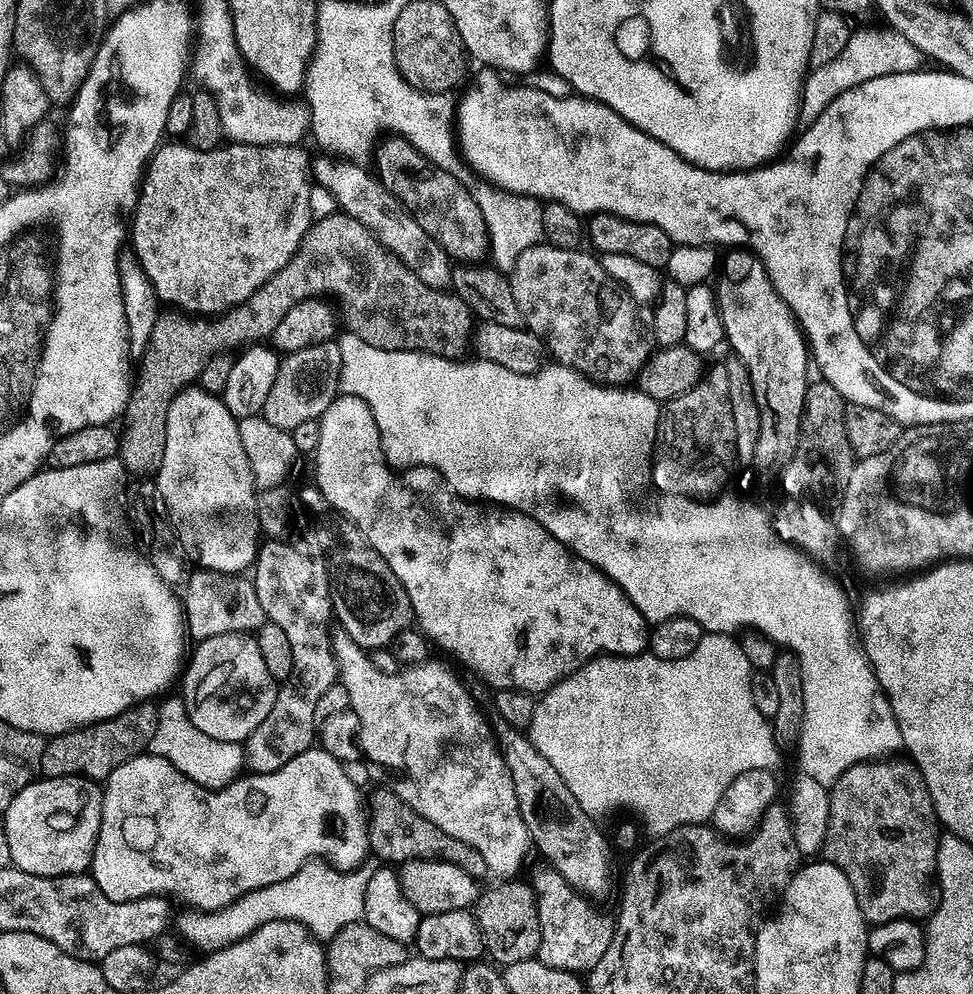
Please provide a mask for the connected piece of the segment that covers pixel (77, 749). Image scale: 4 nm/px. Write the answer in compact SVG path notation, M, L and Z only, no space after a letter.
M145 702L109 720L51 737L42 750L40 772L45 777L84 776L97 782L107 781L108 775L118 770L122 762L148 752L148 744L154 738L157 711L155 703Z

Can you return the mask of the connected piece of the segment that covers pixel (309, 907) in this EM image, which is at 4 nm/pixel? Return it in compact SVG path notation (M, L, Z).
M314 884L308 890L286 890L286 894L272 890L274 886L247 892L233 904L227 904L216 912L184 910L188 912L179 913L178 916L178 924L188 924L183 939L193 949L201 948L201 953L217 952L219 948L225 948L228 944L246 938L258 926L268 922L268 916L283 916L285 920L297 920L299 924L304 924L313 936L331 938L338 934L338 930L345 928L344 920L354 924L364 915L364 908L352 910L352 890L318 890Z

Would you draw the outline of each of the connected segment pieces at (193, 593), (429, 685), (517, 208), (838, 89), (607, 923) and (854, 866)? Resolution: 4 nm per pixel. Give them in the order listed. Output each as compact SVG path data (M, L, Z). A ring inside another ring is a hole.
M197 569L190 575L182 594L187 635L199 642L220 633L257 631L266 621L261 603L258 602L255 583L246 576Z
M333 627L330 637L332 639L332 653L336 659L338 682L342 686L346 686L349 709L358 718L358 726L360 727L358 743L363 759L365 761L367 759L373 760L378 767L389 768L390 771L396 772L396 781L391 781L390 787L398 794L398 798L402 798L402 802L406 802L406 806L410 806L415 812L422 814L422 818L426 818L426 822L434 822L434 826L438 826L438 830L446 830L446 834L450 834L450 838L458 838L458 842L466 842L466 846L474 846L474 850L478 850L478 854L482 854L488 871L493 877L495 875L496 878L515 877L519 873L516 871L523 866L528 852L533 851L532 839L526 830L526 822L522 822L522 814L518 810L518 794L514 794L514 782L510 778L510 770L497 745L493 725L491 723L488 725L483 710L476 705L476 700L468 693L467 686L446 665L439 664L435 658L429 658L422 664L401 667L399 671L383 673L371 665L367 651L360 648L358 642L354 642L354 638L350 638L350 634L346 634L344 628Z
M487 182L476 183L480 184L473 183L470 191L474 202L478 202L478 210L482 210L482 218L486 218L491 263L498 271L511 274L514 270L514 262L518 262L522 250L530 250L530 246L544 240L542 230L544 204L534 196L516 196Z
M889 26L882 28L859 28L852 33L850 42L842 49L842 54L834 58L834 62L826 62L826 66L812 68L804 77L804 94L800 97L801 125L813 124L838 98L838 94L846 94L846 90L854 90L854 86L862 86L862 82L870 82L870 78L886 78L886 74L910 74L921 71L925 67L926 57L909 39L904 38Z
M551 870L543 871L530 880L532 889L536 892L540 927L540 945L536 956L546 966L587 974L594 966L598 966L598 958L602 958L602 954L606 954L610 946L614 927L613 917L603 916L596 909L599 907L593 906L576 889L570 887L566 878L562 878L562 874Z
M877 758L850 766L831 785L828 793L830 816L822 856L827 863L838 866L838 870L846 874L864 919L872 926L891 920L923 921L931 917L936 910L936 903L940 901L936 855L942 832L938 827L932 795L911 759L896 759L900 758Z

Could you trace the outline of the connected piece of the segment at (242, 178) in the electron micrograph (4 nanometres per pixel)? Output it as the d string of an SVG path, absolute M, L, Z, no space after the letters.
M187 142L168 143L161 143L146 165L134 209L136 217L130 220L130 244L132 240L131 247L140 260L142 270L146 270L146 278L150 278L156 297L165 305L175 306L188 314L223 314L228 309L243 304L270 277L278 274L278 270L298 250L302 238L308 233L308 227L314 223L310 212L310 192L314 185L310 156L303 152L303 147L295 144L233 144L228 142L219 148L198 150Z

